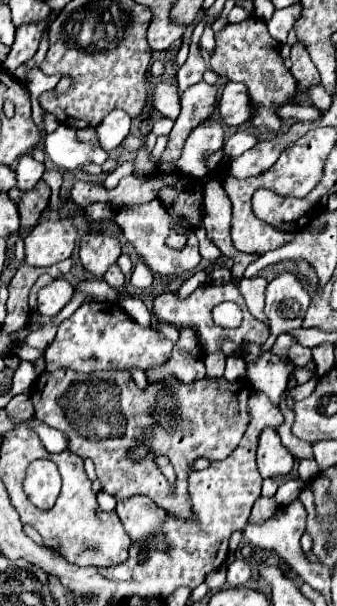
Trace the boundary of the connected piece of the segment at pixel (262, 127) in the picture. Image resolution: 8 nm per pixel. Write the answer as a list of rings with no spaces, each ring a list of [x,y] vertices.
[[[250,17],[240,23],[228,23],[222,31],[216,33],[216,51],[210,59],[212,71],[230,81],[240,81],[248,87],[248,97],[252,105],[252,117],[248,127],[259,131],[280,131],[282,117],[276,113],[276,107],[284,103],[294,103],[296,97],[296,79],[284,65],[280,57],[280,43],[270,37],[266,23],[258,17]]]

